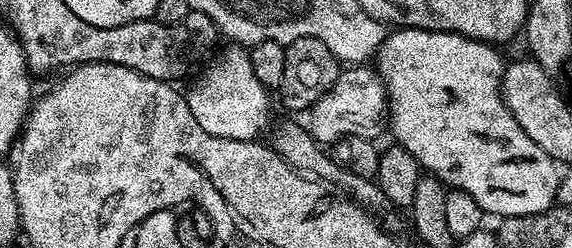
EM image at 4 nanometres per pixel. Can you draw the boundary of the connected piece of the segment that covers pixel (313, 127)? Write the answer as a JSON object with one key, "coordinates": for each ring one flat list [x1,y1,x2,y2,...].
{"coordinates":[[348,66,341,71,339,78,314,102,312,107,306,113,306,127,317,145,331,146,340,140,343,136,361,136,367,140,376,138,380,131,385,131,386,121,389,119,388,110,388,90,384,87,384,81,380,78,380,73,372,66]]}

